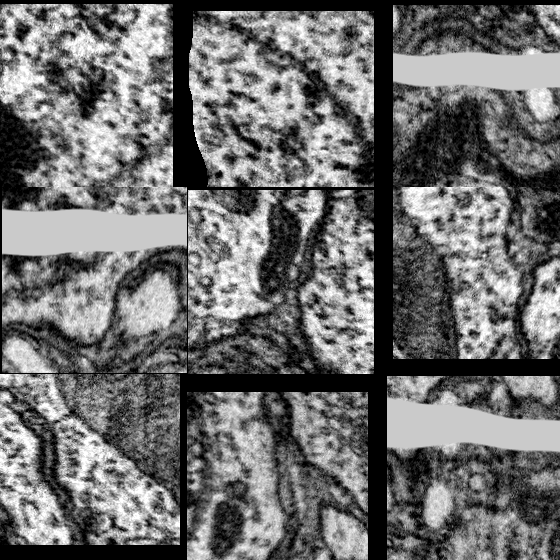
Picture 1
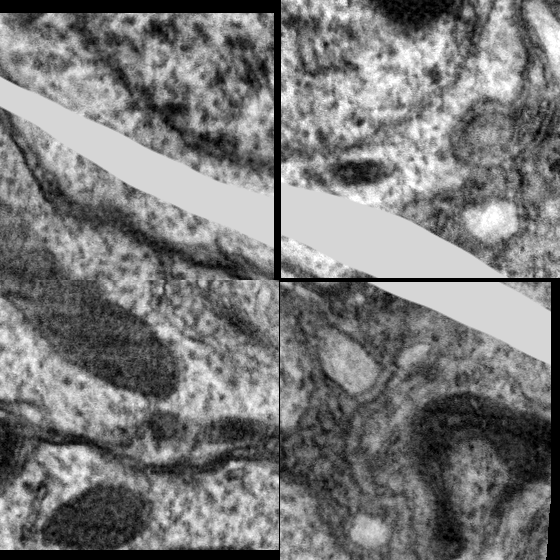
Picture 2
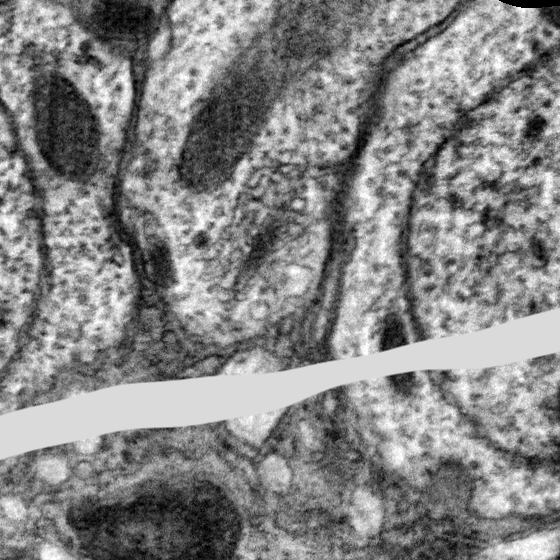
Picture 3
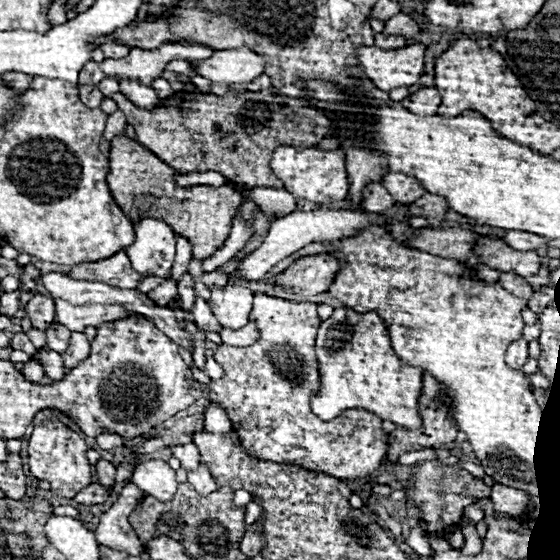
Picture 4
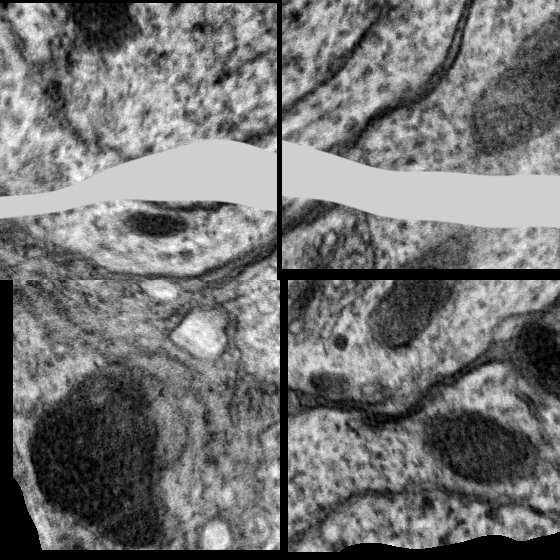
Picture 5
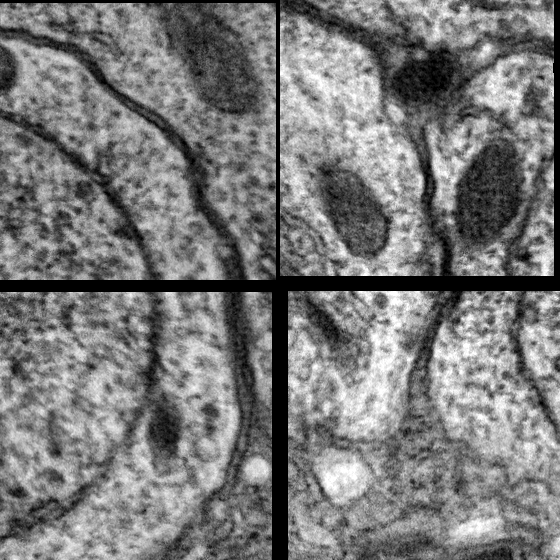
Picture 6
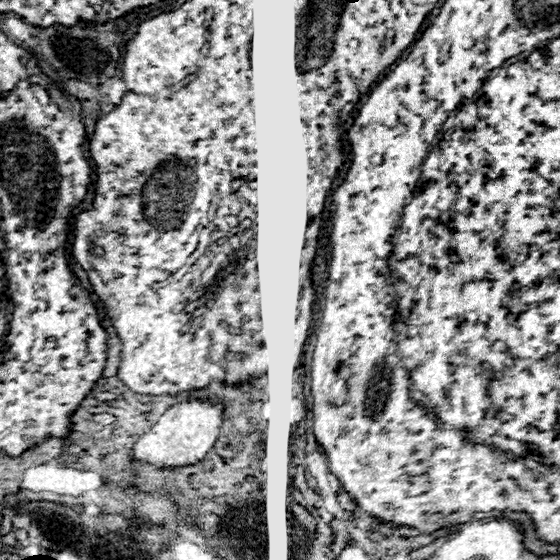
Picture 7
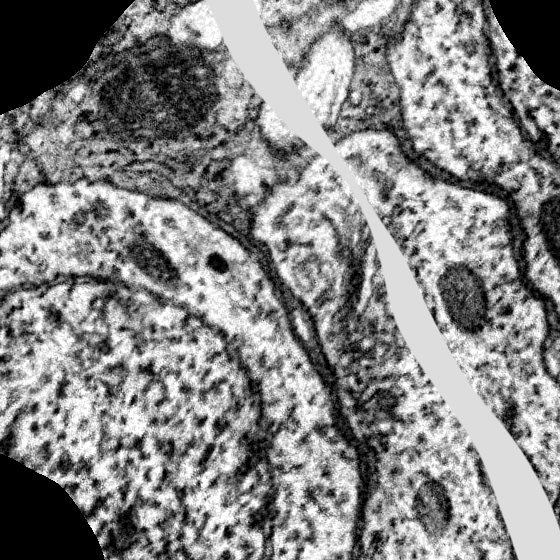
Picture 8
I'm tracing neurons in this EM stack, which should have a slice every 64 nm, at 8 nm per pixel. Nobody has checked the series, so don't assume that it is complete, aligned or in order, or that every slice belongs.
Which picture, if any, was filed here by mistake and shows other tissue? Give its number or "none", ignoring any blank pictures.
4

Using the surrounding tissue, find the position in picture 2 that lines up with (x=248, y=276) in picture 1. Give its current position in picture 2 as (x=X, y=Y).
(x=234, y=405)

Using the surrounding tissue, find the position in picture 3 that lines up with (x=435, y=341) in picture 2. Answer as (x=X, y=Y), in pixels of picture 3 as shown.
(x=293, y=491)

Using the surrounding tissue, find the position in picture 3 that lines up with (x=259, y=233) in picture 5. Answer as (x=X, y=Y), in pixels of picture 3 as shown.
(x=353, y=261)

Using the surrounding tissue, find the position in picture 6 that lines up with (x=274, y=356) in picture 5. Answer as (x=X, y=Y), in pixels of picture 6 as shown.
(x=376, y=390)

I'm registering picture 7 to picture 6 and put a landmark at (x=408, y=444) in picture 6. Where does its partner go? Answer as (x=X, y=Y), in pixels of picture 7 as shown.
(x=124, y=397)

